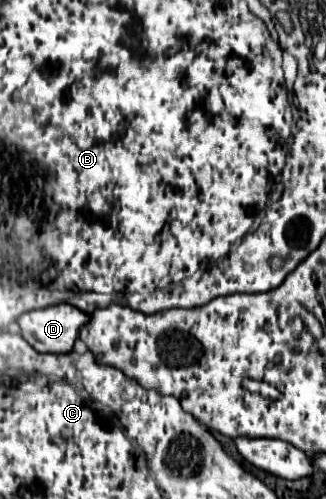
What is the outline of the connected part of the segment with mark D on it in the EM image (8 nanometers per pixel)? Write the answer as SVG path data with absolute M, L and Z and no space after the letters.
M60 303L56 307L28 311L18 319L22 337L38 351L70 353L84 323L90 321L80 309Z

